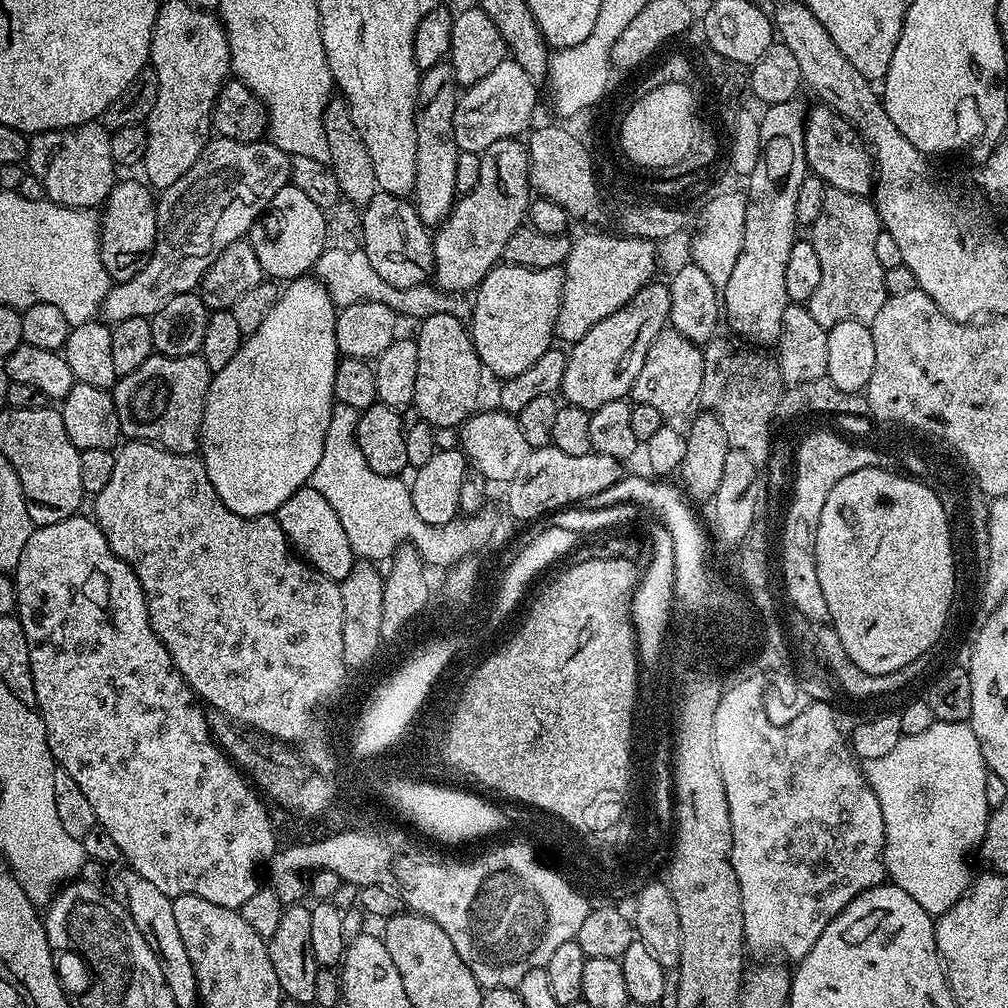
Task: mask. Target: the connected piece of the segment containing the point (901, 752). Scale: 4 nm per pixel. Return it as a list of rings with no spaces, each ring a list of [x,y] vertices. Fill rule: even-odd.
[[[937,722],[923,734],[901,736],[890,754],[867,761],[863,769],[868,785],[878,798],[878,806],[882,806],[884,867],[891,883],[906,890],[932,917],[941,916],[972,884],[974,871],[968,859],[979,849],[988,825],[986,778],[989,770],[971,723]]]

